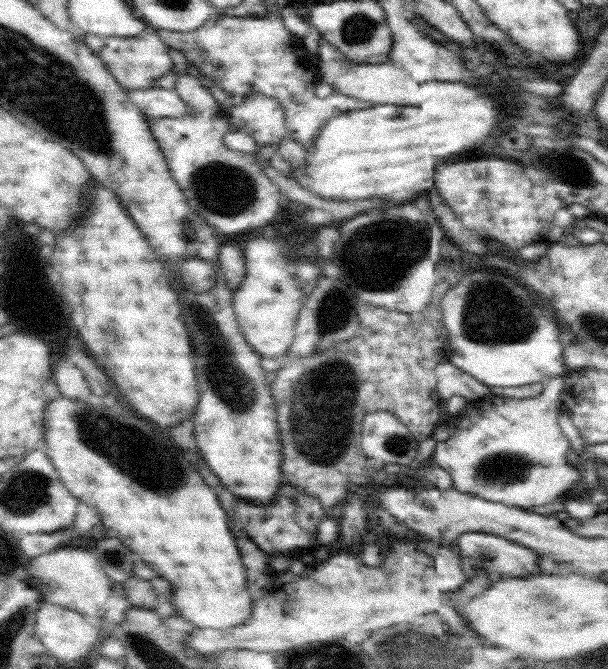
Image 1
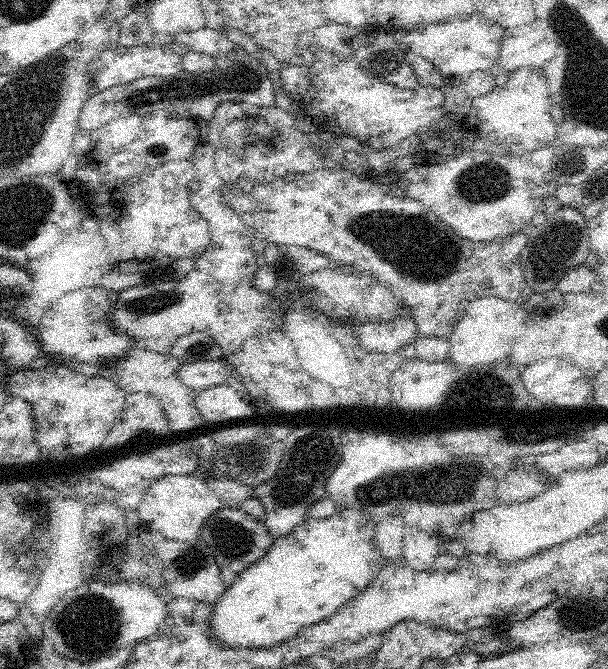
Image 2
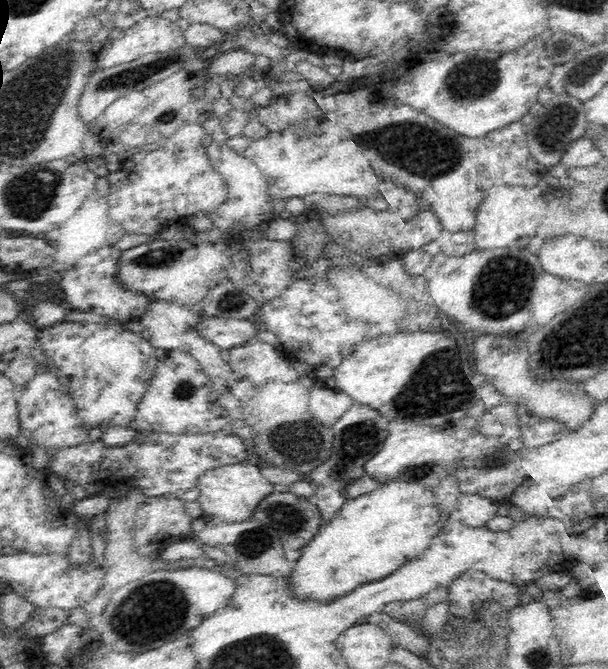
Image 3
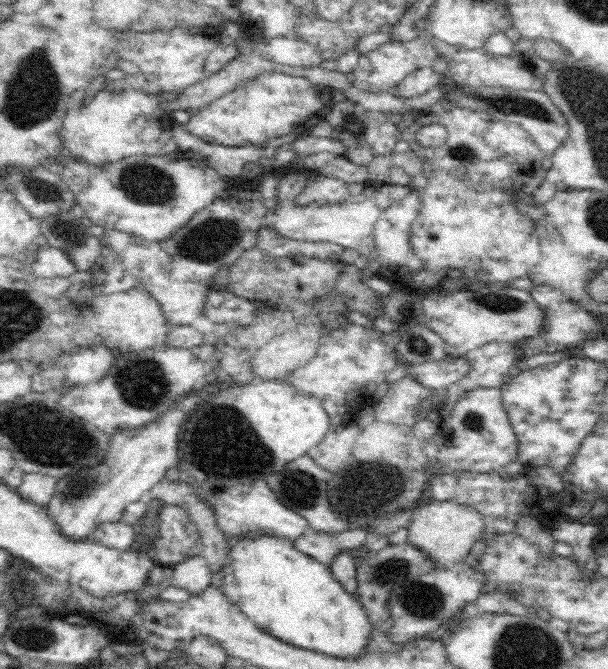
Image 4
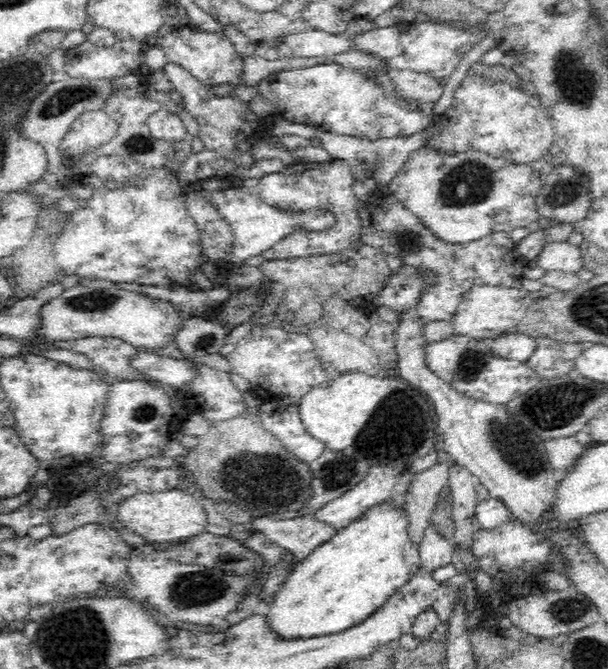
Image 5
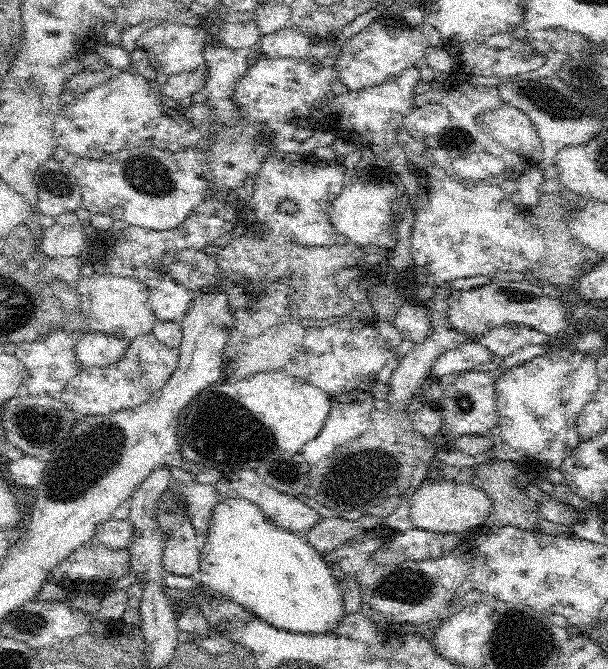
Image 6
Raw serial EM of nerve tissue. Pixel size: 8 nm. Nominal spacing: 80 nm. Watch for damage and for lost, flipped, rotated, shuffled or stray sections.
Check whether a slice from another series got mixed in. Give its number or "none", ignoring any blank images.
1

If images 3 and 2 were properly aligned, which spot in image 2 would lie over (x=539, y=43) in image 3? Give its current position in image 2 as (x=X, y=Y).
(x=550, y=158)

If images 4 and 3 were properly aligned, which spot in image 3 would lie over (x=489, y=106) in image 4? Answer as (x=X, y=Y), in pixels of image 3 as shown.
(x=141, y=76)

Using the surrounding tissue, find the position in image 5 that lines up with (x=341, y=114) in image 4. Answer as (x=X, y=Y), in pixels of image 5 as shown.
(x=255, y=107)

